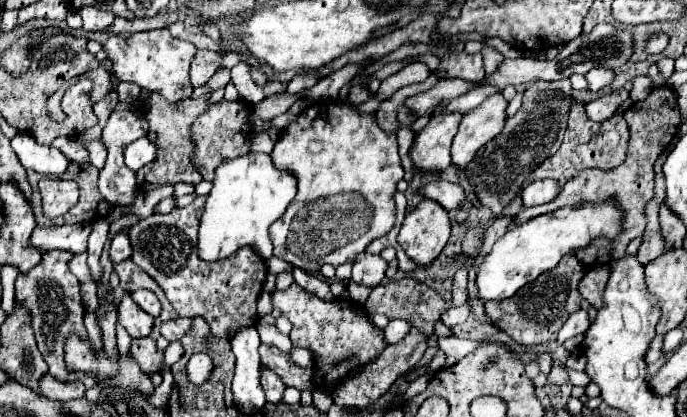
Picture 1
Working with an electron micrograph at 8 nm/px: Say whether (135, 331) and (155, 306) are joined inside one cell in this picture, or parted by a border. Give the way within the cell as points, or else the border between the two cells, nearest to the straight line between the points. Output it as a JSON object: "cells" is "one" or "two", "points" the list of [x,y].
{"cells":"two","points":[[131,292],[132,298],[135,300],[135,303],[138,303],[141,309],[144,309],[149,315],[152,315],[156,318]]}

